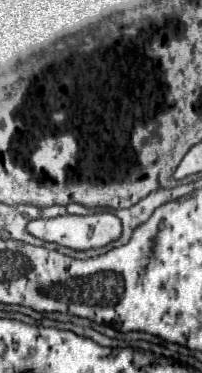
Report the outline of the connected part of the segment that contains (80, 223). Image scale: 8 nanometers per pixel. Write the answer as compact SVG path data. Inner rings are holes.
M111 212L89 214L89 216L57 216L57 218L39 218L31 220L27 230L45 240L55 242L73 250L103 248L109 242L117 240L123 232L119 218Z

